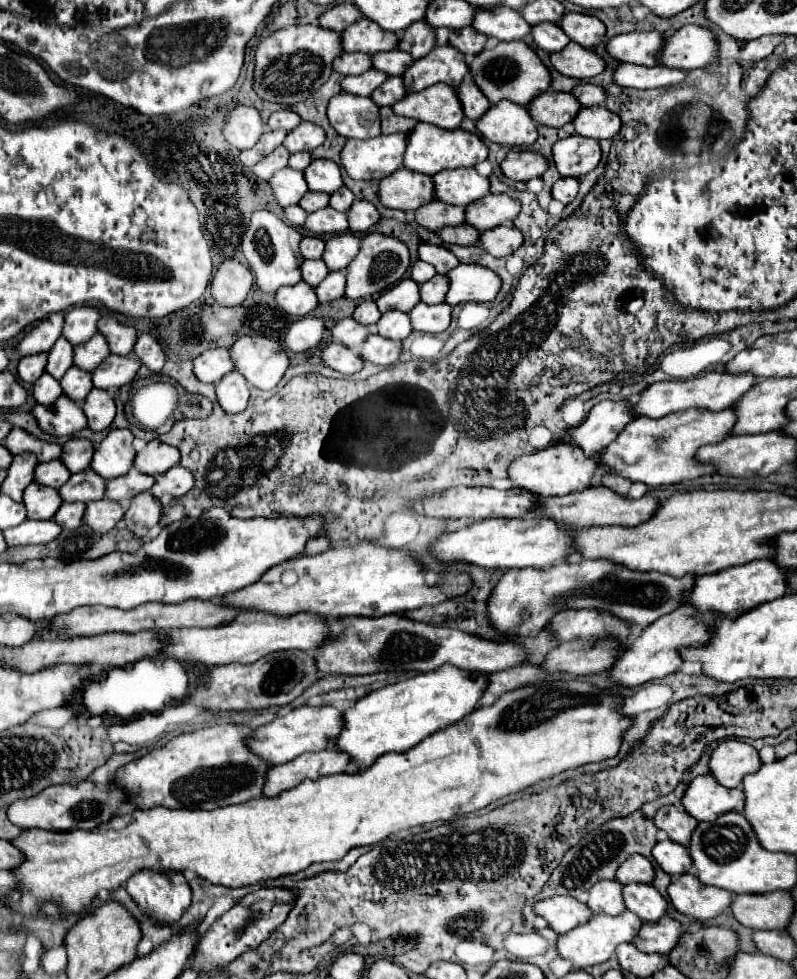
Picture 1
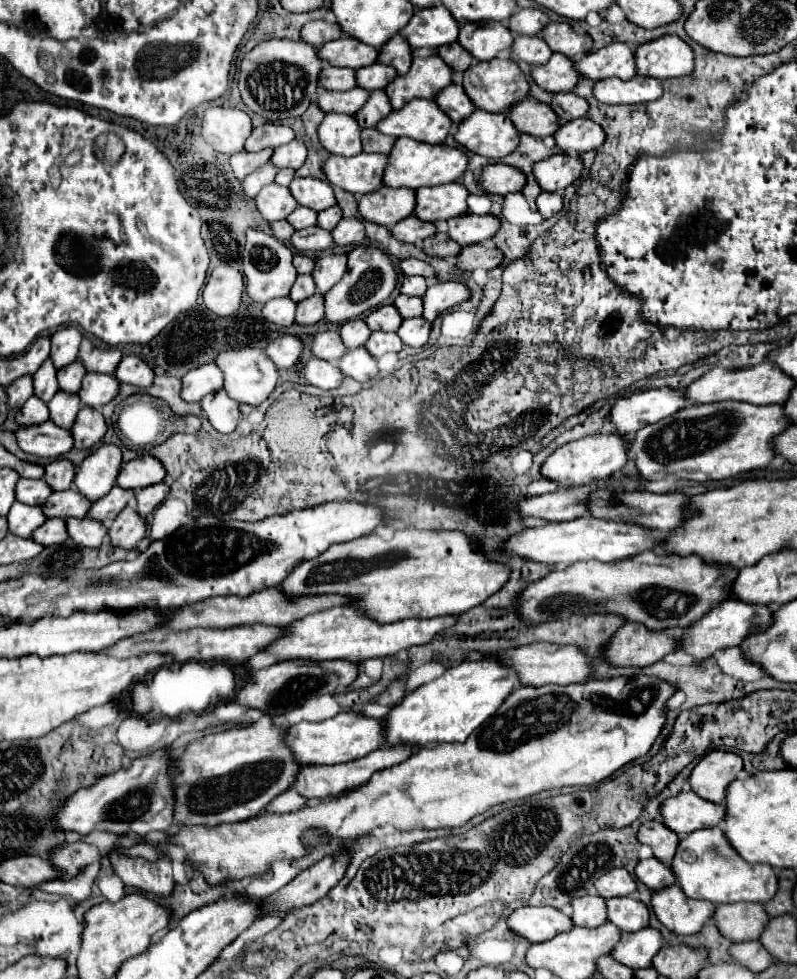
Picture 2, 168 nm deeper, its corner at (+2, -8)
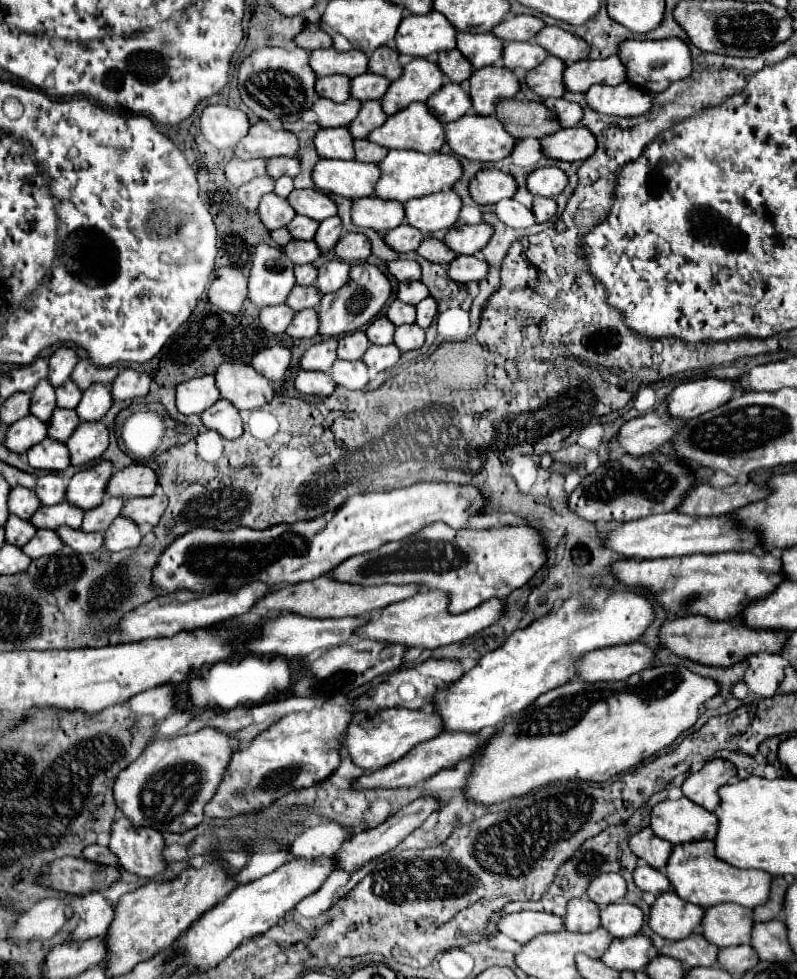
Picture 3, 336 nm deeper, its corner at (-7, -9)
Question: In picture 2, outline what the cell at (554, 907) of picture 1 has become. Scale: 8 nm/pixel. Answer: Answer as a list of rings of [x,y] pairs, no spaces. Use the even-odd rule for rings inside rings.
[[[520,906],[506,918],[506,924],[528,942],[544,942],[574,926],[566,914],[552,906]]]

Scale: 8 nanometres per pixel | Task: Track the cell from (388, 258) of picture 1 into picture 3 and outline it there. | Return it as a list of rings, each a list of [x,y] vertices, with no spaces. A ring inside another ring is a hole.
[[[369,261],[351,265],[349,281],[339,291],[323,295],[321,305],[317,307],[319,321],[321,321],[319,333],[325,337],[339,337],[339,335],[347,335],[357,329],[363,329],[379,315],[379,311],[385,307],[389,295],[391,295],[389,275],[383,273],[377,265],[373,265]]]

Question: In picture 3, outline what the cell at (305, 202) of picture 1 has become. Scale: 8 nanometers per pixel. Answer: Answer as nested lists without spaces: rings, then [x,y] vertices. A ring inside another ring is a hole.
[[[297,215],[297,217],[287,225],[287,229],[289,229],[291,235],[293,235],[293,239],[313,239],[317,227],[319,227],[319,221],[307,219],[307,217],[303,217],[303,215]]]

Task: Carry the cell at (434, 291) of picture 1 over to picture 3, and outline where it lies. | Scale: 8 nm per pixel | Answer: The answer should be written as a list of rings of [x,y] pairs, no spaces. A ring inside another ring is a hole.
[[[399,299],[391,303],[389,311],[387,311],[387,317],[395,323],[395,325],[405,325],[405,323],[415,323],[415,305],[407,305],[407,303],[401,303]]]

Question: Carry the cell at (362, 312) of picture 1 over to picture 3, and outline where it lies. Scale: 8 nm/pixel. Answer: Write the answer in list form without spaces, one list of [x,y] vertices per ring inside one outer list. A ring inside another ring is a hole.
[[[355,331],[351,335],[339,337],[337,355],[339,355],[339,359],[355,361],[355,359],[363,357],[363,353],[367,351],[367,347],[369,347],[369,339],[367,339],[365,331]]]

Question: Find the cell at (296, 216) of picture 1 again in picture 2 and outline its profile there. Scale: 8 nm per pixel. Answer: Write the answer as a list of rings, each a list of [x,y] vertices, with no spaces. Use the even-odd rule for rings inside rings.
[[[286,220],[272,222],[272,224],[270,224],[270,228],[272,228],[272,234],[274,234],[278,240],[282,240],[282,242],[288,242],[288,240],[290,240],[290,236],[294,234],[294,228],[292,228]]]

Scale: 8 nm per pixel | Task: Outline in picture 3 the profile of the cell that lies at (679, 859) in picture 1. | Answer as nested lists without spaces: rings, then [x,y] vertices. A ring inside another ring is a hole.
[[[651,865],[637,867],[633,873],[633,879],[641,891],[649,891],[653,895],[661,895],[661,893],[671,889],[671,881],[667,879],[667,875],[663,875],[661,871],[657,871]]]

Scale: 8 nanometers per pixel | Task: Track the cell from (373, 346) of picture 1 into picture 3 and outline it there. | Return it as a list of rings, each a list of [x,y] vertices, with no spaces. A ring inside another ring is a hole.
[[[337,359],[331,367],[331,377],[335,383],[347,389],[365,389],[369,383],[369,369],[363,363],[363,359],[357,361]]]

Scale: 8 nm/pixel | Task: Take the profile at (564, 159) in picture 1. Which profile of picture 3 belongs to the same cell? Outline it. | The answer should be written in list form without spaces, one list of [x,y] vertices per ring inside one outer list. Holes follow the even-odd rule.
[[[539,167],[527,177],[527,189],[533,195],[557,197],[569,183],[569,177],[559,167]]]

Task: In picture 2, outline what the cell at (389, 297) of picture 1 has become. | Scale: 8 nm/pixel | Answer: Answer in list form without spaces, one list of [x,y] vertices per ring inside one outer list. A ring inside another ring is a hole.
[[[388,304],[388,306],[380,306],[374,312],[370,312],[366,316],[366,324],[372,332],[376,332],[376,330],[396,332],[398,326],[402,324],[402,316],[398,314],[398,310],[392,304]]]

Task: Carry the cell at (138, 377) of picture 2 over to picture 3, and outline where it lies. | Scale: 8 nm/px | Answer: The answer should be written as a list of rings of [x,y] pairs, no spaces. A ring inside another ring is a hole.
[[[123,369],[117,379],[113,381],[113,387],[111,387],[111,393],[117,401],[123,401],[123,399],[133,399],[133,397],[143,397],[149,393],[151,389],[151,375],[147,373],[139,373],[135,369]]]

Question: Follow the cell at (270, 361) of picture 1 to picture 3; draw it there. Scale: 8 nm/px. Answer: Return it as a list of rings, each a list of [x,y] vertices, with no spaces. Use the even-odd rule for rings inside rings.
[[[231,363],[219,365],[217,383],[221,397],[229,399],[237,409],[257,409],[275,397],[273,383],[251,367],[251,363]]]

